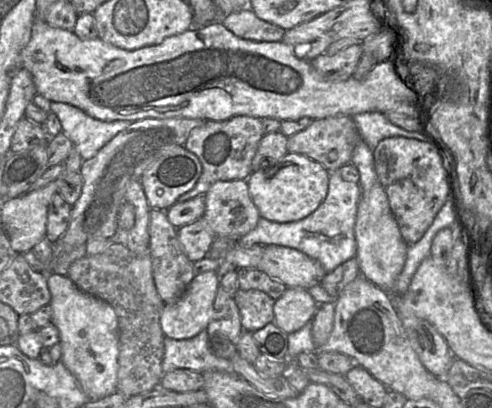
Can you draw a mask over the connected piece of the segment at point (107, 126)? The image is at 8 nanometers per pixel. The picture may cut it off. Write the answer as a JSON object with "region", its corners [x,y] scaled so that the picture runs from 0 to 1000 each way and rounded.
{"region":[[[102,248],[102,270],[120,289],[126,324],[146,346],[167,392],[191,385],[213,353],[268,301],[252,294],[207,297],[130,250]]]}

